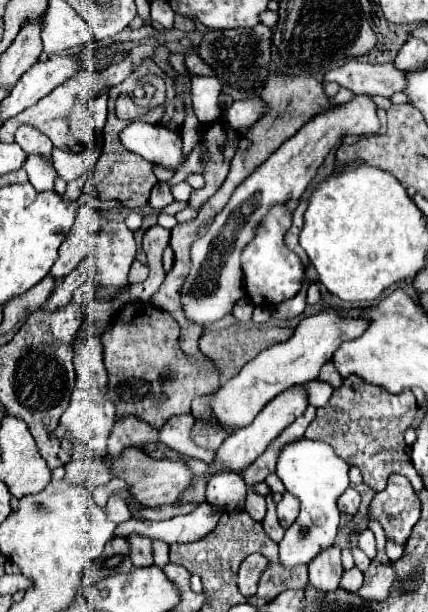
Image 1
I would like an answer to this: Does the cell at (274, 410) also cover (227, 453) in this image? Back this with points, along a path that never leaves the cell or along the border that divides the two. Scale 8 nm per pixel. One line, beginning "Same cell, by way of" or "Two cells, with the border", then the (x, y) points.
Same cell, by way of (252, 433)

